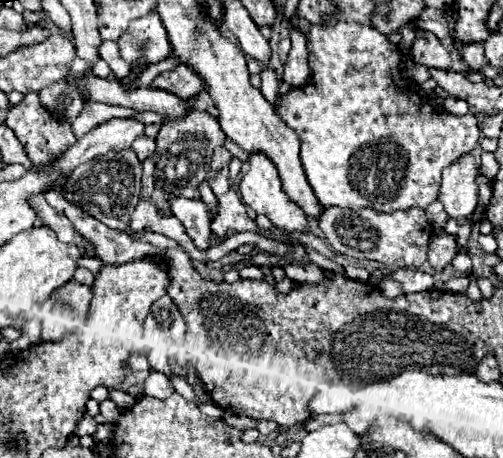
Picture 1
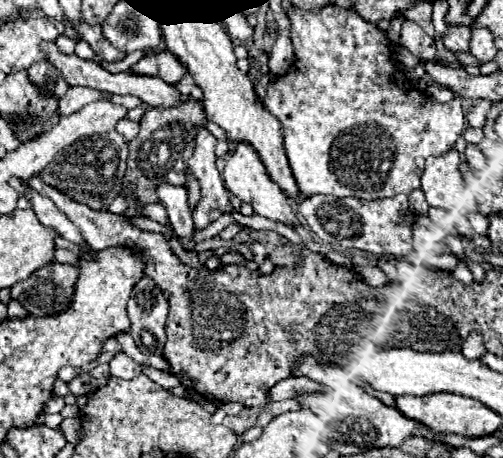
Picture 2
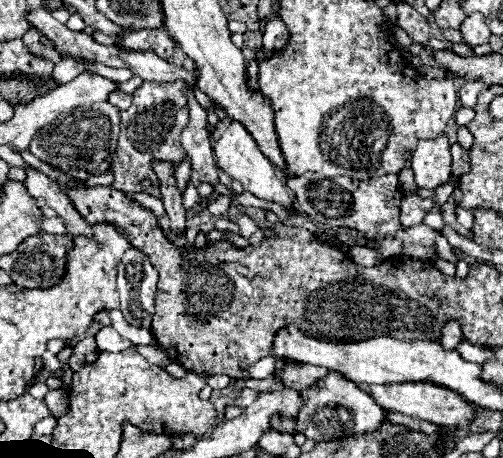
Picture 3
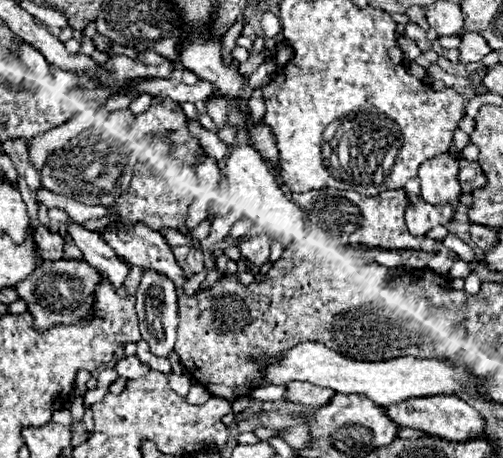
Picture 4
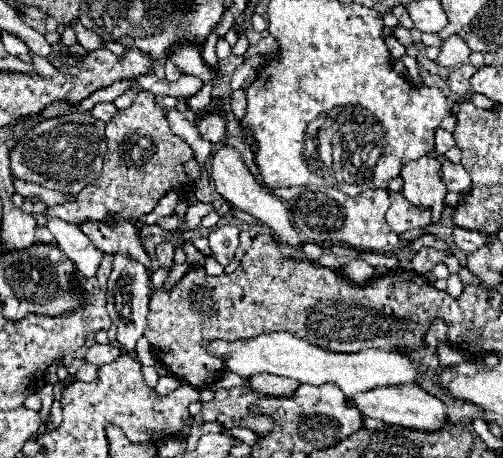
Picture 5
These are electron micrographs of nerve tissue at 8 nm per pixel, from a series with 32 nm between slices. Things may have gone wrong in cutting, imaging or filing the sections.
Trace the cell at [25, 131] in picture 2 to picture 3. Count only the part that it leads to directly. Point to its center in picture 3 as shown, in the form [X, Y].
[11, 58]

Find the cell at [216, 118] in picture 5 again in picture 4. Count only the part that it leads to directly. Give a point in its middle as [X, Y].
[228, 135]

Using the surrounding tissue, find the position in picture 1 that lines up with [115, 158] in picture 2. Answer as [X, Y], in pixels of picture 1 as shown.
[131, 176]

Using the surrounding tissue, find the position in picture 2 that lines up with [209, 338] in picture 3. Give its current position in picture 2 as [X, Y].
[223, 363]

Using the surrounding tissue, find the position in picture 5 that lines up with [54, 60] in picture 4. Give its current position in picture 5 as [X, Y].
[39, 52]

